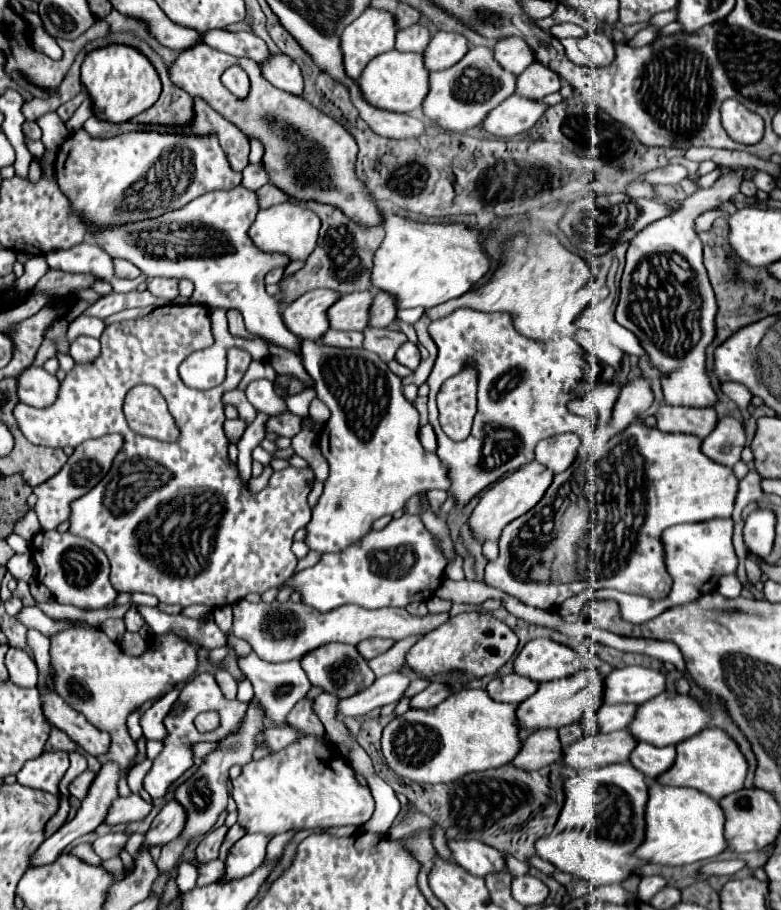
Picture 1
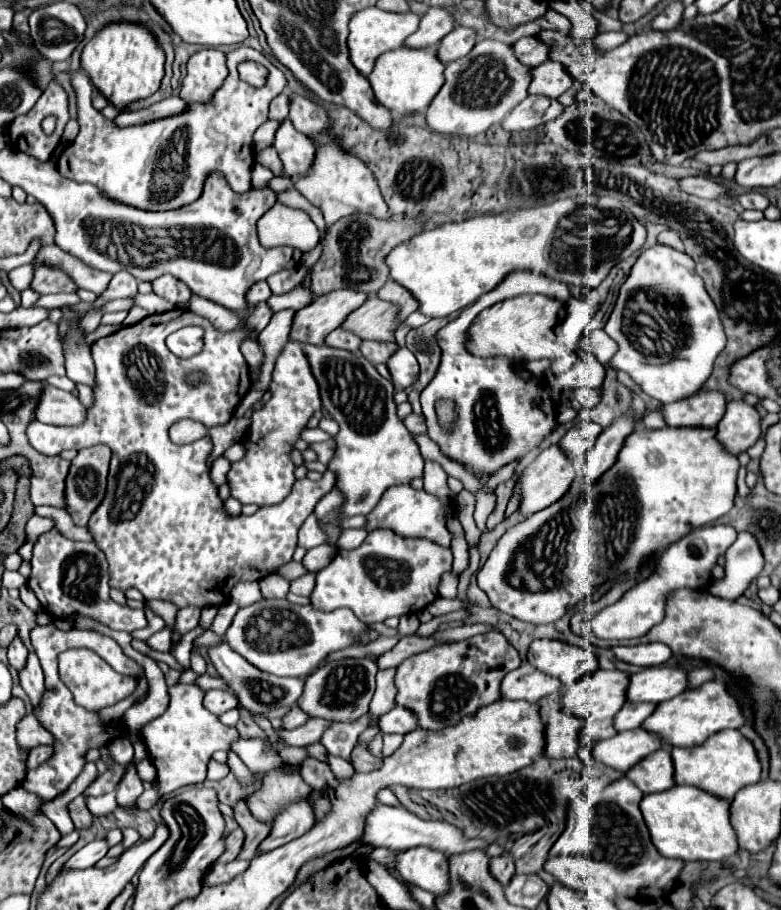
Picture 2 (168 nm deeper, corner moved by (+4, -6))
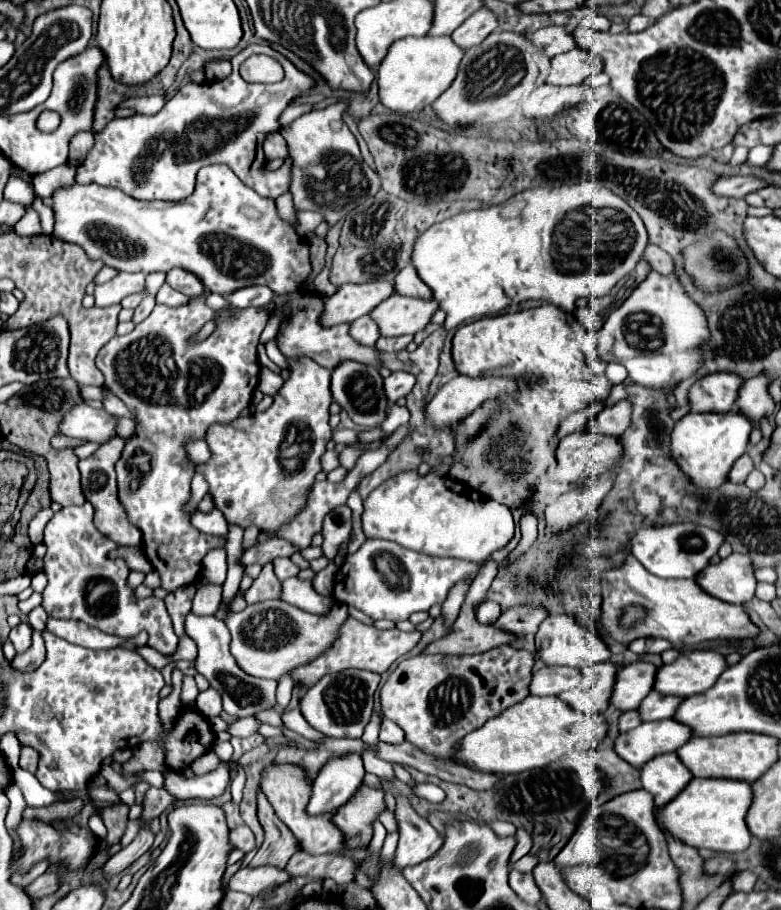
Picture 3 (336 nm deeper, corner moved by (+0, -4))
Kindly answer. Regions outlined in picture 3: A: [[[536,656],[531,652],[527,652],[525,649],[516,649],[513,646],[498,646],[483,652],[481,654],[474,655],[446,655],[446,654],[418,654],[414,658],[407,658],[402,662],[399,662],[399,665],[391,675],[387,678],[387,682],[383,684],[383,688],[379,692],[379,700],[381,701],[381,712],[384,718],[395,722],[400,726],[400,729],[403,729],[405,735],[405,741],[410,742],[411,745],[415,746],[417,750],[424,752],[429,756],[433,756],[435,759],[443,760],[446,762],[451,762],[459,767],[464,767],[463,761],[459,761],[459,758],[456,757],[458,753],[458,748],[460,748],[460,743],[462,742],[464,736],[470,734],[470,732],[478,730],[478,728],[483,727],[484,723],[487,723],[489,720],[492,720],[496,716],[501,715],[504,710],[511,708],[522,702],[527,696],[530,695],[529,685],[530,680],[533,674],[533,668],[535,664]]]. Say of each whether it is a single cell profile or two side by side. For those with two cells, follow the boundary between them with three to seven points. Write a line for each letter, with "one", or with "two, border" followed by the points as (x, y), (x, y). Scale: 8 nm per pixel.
A: one

